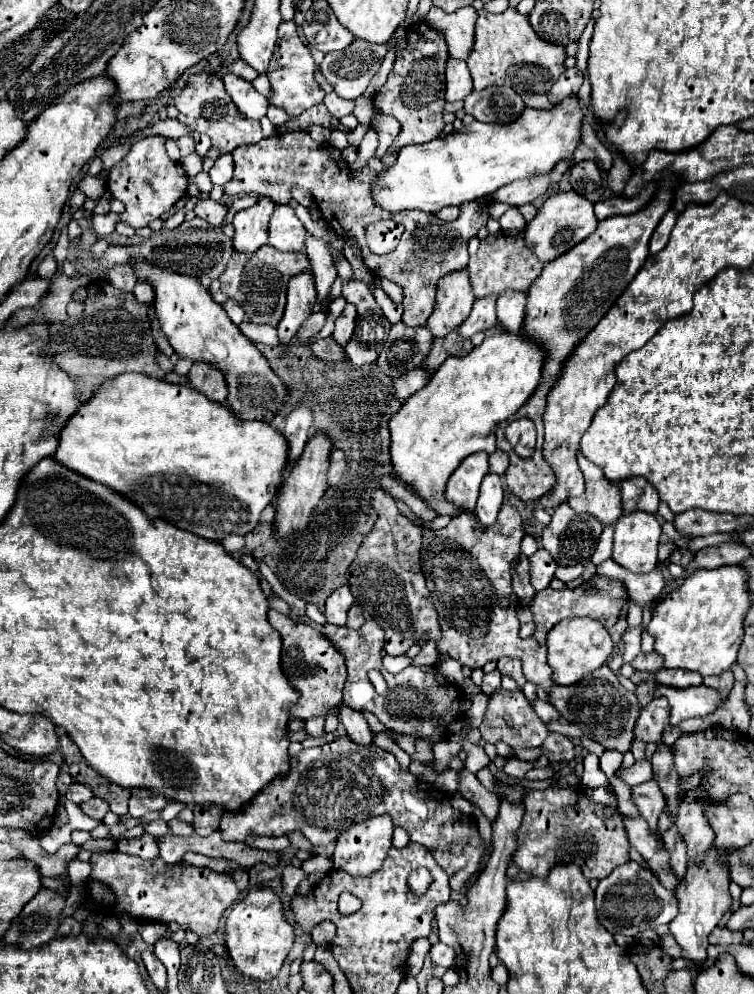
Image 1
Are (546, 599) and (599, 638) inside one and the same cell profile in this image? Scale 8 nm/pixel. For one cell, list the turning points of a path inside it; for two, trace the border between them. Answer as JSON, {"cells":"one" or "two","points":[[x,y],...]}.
{"cells":"two","points":[[546,645],[547,636],[553,629],[553,626],[567,618],[589,617],[593,620],[598,620],[607,629]]}

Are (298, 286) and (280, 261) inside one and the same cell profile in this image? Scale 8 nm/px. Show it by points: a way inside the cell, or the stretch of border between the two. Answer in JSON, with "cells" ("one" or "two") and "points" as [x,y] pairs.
{"cells":"two","points":[[276,328],[284,316],[289,280],[295,274],[300,274],[310,269]]}

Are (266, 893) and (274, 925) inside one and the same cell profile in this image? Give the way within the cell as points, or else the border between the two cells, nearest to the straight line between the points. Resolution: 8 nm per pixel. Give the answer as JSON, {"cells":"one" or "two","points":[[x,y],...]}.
{"cells":"one","points":[[277,904]]}

